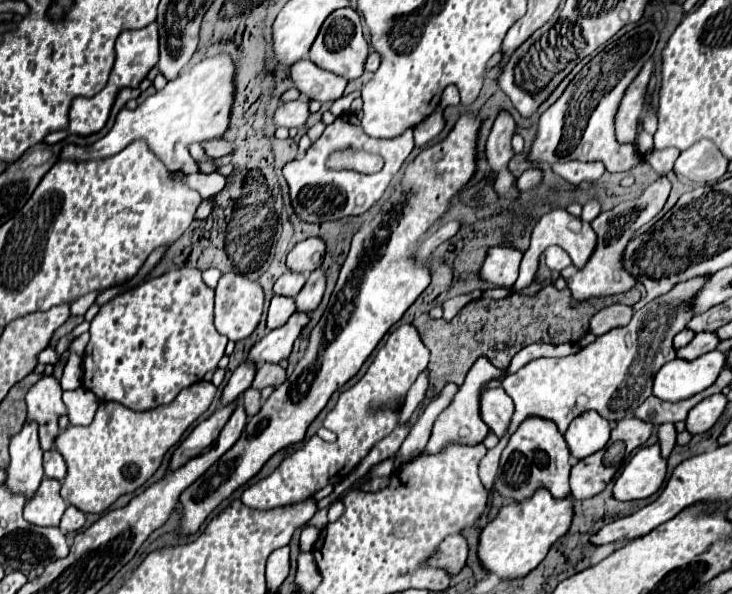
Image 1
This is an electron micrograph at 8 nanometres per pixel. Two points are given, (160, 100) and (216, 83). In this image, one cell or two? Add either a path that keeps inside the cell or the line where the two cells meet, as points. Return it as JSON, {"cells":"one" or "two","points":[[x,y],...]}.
{"cells":"one","points":[[189,100]]}

